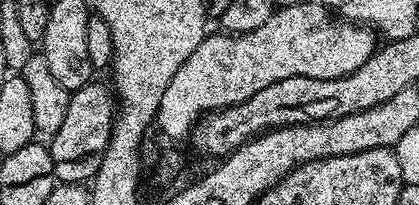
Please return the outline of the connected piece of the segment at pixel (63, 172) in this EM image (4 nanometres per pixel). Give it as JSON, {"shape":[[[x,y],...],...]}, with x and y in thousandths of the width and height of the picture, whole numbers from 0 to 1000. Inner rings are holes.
{"shape":[[[212,405],[191,434],[169,439],[158,522],[158,580],[148,580],[148,620],[138,620],[138,639],[119,668],[115,732],[129,776],[134,873],[155,902],[217,888],[263,698],[282,493],[255,410],[253,420],[229,410]]]}

